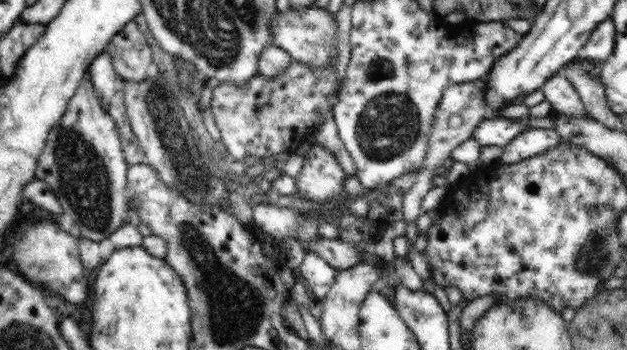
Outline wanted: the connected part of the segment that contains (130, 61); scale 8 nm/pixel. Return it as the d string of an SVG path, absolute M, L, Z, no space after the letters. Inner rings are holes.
M134 21L114 34L104 52L112 57L114 70L121 80L138 83L153 71L152 50Z

